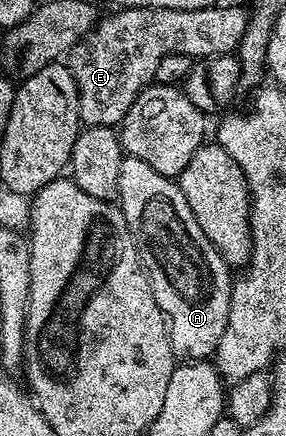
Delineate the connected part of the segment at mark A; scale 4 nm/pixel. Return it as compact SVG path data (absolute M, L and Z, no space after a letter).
M127 156L122 160L122 168L118 168L118 205L124 214L136 250L140 253L140 263L152 285L154 300L168 323L168 339L173 355L184 362L211 359L218 348L218 340L222 340L222 332L226 332L232 299L233 271L224 263L214 244L206 240L206 232L198 228L198 220L194 220L194 212L190 212L190 204L186 204L186 196L182 196L179 185L173 179L154 172L154 168L146 164L146 160Z

